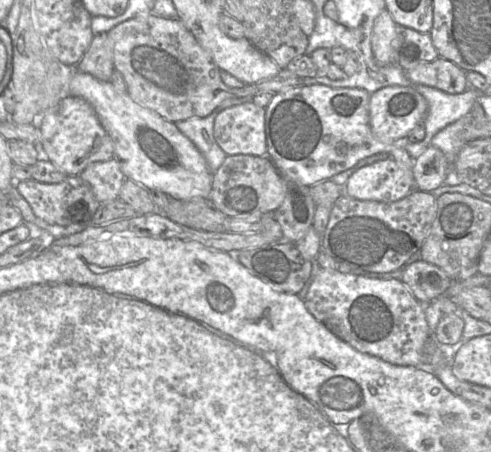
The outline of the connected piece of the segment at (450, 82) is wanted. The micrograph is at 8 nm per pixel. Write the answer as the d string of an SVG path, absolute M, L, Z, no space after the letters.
M442 57L403 71L410 81L448 94L460 94L470 87L466 72Z

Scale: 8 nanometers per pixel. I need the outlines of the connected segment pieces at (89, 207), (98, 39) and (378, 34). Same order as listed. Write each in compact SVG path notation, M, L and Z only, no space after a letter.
M79 175L67 176L65 180L56 184L41 183L30 179L15 182L14 185L36 216L35 225L55 238L81 232L92 225L91 219L99 207L99 202L89 185Z
M108 33L95 34L86 53L75 66L101 81L110 81L114 71L112 39Z
M383 10L374 21L371 49L380 66L397 65L399 39L396 28L397 24L387 10Z

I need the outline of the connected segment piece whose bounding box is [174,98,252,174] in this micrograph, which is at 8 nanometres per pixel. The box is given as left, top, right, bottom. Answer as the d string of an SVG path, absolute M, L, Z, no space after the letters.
M229 98L220 103L214 111L202 118L192 118L174 123L204 156L209 171L214 174L224 162L227 154L220 148L214 138L214 121L223 110L239 105L252 98Z

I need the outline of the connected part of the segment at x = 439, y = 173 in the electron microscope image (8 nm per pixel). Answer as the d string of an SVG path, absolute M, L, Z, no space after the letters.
M433 146L414 160L413 181L414 190L432 192L444 184L450 164L444 154Z

